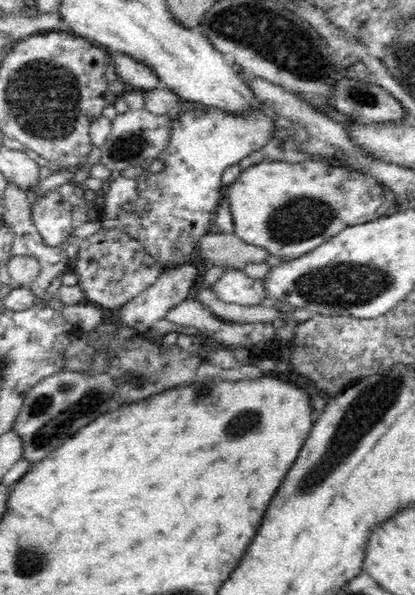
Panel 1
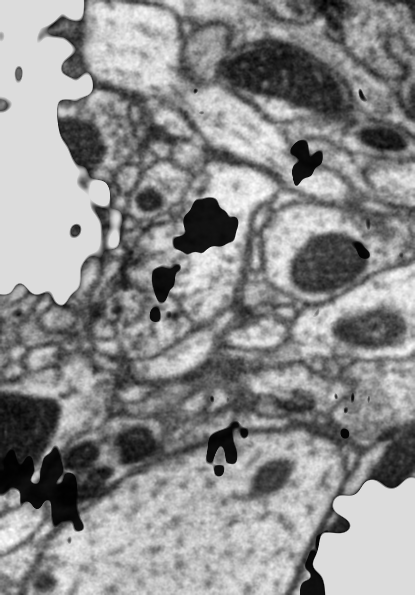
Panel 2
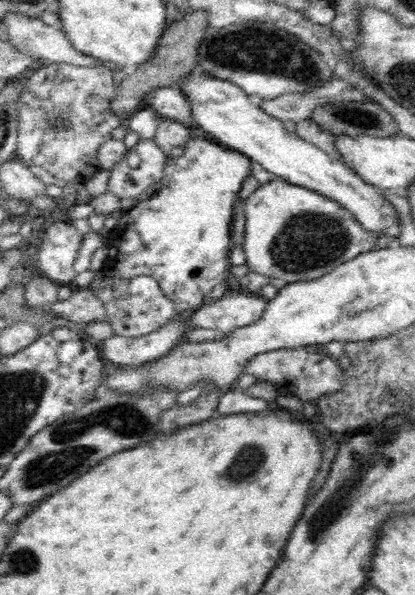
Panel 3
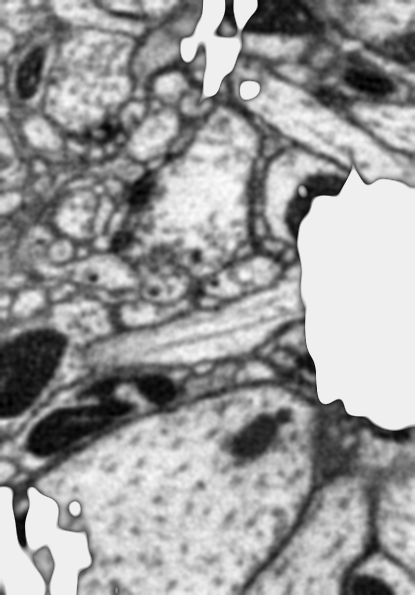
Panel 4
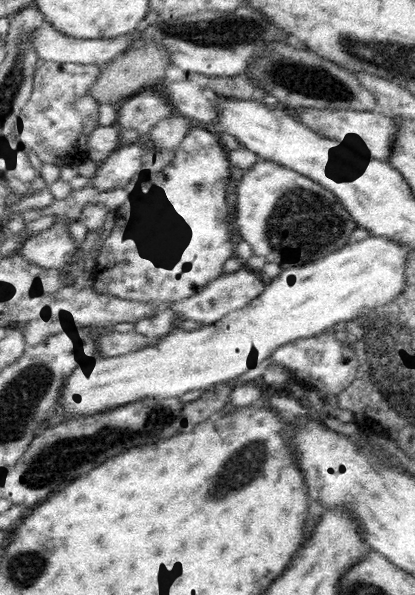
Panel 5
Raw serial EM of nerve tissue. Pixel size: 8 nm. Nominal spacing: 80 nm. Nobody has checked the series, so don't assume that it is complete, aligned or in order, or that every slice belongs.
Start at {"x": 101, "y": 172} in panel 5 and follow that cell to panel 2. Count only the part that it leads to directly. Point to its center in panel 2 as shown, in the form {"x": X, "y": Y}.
{"x": 164, "y": 184}

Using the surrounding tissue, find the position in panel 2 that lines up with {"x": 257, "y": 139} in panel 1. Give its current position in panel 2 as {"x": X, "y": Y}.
{"x": 288, "y": 184}

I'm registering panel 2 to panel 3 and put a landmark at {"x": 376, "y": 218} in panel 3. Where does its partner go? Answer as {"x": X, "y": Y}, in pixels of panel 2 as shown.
{"x": 389, "y": 237}

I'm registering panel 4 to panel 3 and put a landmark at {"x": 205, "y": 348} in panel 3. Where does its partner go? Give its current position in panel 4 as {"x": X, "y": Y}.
{"x": 226, "y": 313}

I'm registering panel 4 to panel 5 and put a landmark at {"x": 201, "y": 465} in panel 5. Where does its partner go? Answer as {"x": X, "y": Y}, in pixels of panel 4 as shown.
{"x": 203, "y": 443}

